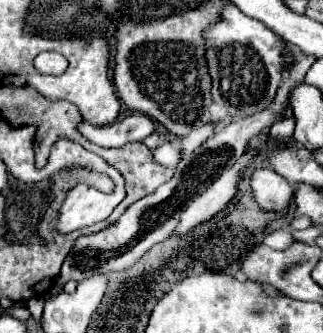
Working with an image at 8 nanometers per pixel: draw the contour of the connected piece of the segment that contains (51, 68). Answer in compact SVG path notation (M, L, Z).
M42 52L40 56L34 58L34 66L42 74L62 74L68 66L68 60L56 52Z

